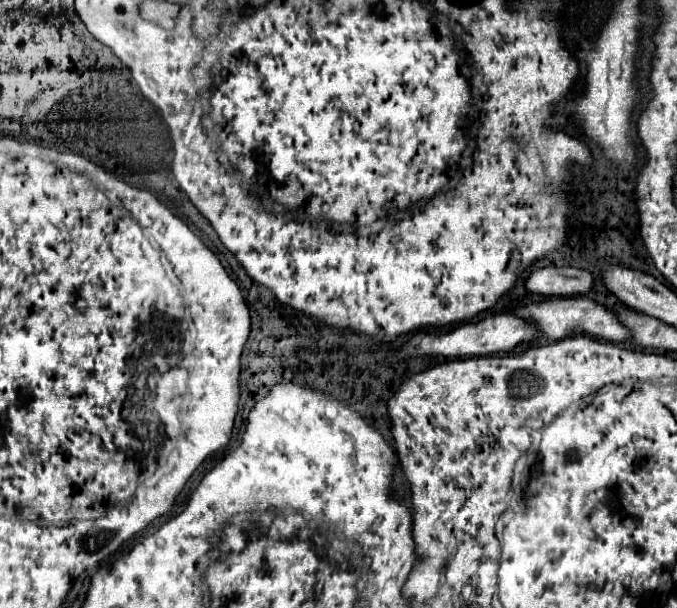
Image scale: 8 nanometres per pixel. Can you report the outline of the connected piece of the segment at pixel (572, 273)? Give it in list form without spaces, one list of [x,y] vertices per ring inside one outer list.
[[[543,267],[533,269],[527,279],[527,289],[545,297],[573,297],[593,289],[593,275],[585,269],[575,267]]]

